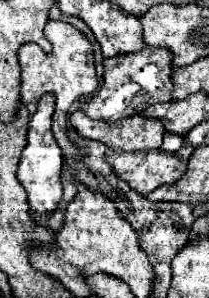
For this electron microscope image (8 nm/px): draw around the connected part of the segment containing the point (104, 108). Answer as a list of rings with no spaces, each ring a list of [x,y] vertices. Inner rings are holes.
[[[144,48],[138,54],[122,54],[114,58],[106,58],[104,66],[104,84],[102,88],[88,100],[80,104],[80,110],[94,120],[116,122],[134,114],[140,114],[150,104],[170,102],[172,98],[172,66],[170,66],[170,50],[166,48]]]

